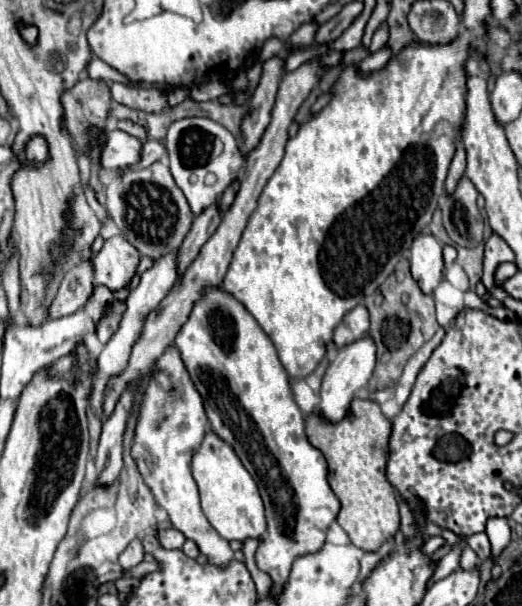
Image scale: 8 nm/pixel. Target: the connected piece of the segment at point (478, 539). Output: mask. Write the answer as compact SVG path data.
M485 532L483 534L473 534L471 538L467 538L467 544L477 552L477 556L481 560L491 556L491 544L489 544L489 538L487 538Z

